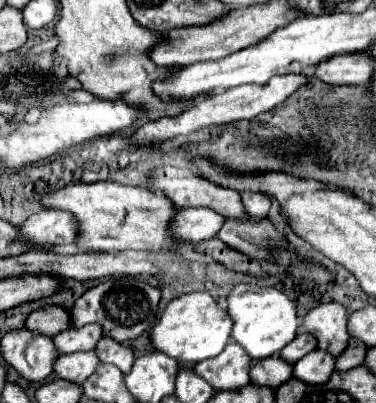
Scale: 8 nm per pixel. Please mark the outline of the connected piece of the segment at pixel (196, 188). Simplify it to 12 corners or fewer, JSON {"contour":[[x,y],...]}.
{"contour":[[191,168],[155,170],[149,190],[177,208],[207,206],[231,220],[249,218],[237,190]]}

